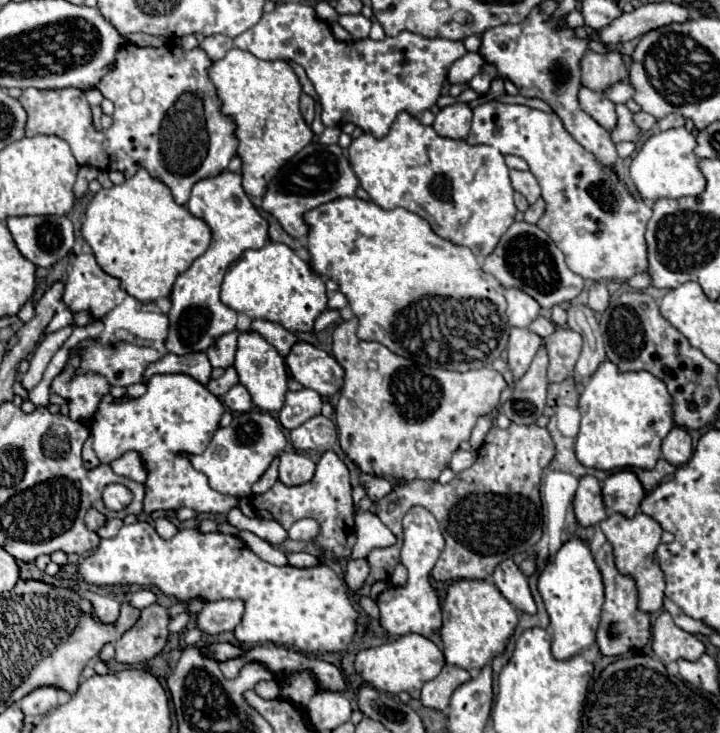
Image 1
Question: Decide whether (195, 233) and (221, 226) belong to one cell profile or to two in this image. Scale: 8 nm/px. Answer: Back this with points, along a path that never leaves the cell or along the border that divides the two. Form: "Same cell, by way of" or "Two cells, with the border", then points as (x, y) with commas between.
Two cells, with the border (193, 261), (200, 257), (201, 253), (205, 252), (205, 249), (208, 249), (212, 241), (212, 229), (204, 220), (194, 216), (187, 207)

